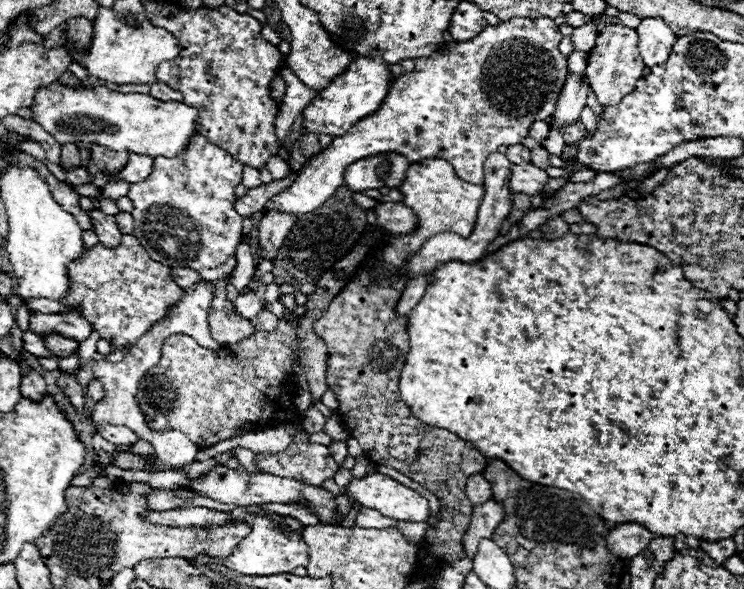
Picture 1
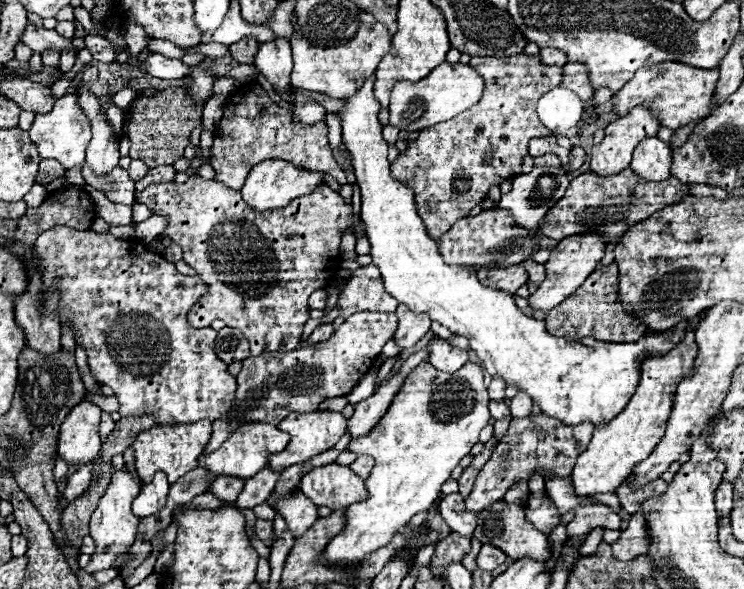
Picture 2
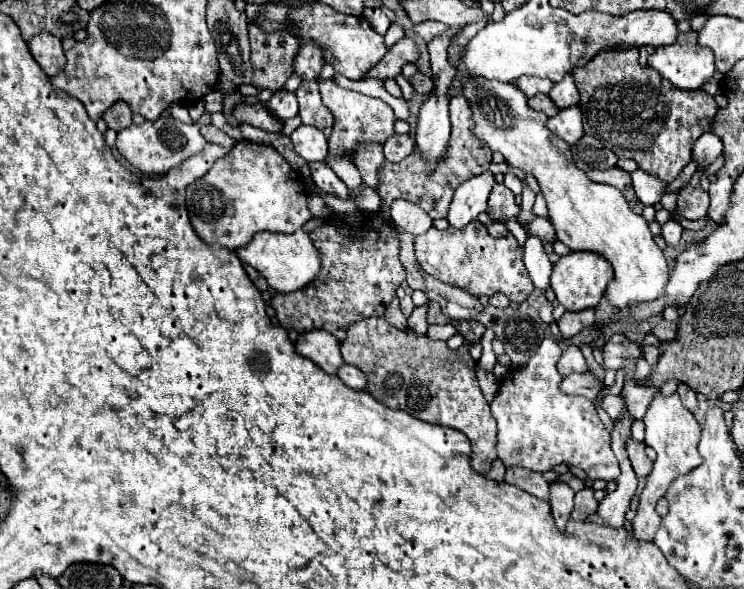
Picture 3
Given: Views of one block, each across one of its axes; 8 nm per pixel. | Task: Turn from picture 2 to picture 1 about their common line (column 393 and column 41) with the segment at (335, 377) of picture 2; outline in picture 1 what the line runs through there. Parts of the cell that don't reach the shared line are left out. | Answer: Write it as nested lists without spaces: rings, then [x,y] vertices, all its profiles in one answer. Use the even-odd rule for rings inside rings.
[[[70,312],[70,314],[32,314],[28,330],[46,336],[46,334],[60,334],[70,340],[86,340],[92,332],[90,322],[84,316]]]

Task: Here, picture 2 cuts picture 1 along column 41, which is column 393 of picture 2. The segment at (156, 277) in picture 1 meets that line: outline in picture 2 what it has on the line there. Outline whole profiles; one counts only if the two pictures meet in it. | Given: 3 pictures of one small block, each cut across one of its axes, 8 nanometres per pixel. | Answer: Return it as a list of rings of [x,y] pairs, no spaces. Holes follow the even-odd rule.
[[[370,264],[370,266],[362,266],[360,270],[356,270],[350,280],[346,282],[342,294],[340,294],[340,300],[338,300],[338,306],[332,308],[328,312],[328,316],[320,318],[320,320],[314,320],[310,318],[306,324],[304,324],[304,330],[302,330],[302,342],[312,334],[312,330],[318,326],[318,324],[324,324],[324,322],[332,322],[334,318],[338,318],[340,314],[344,318],[348,318],[350,314],[354,314],[356,310],[370,310],[370,312],[396,312],[396,306],[398,302],[394,302],[394,298],[390,298],[390,294],[386,294],[384,286],[382,286],[382,278],[380,278],[380,270]]]

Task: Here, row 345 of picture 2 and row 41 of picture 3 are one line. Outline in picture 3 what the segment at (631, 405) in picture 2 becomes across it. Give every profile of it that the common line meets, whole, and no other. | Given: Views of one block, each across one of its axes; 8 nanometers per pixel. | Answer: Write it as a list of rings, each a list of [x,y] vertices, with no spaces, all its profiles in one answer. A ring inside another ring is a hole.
[[[684,32],[674,44],[658,48],[648,66],[680,90],[698,90],[716,74],[714,54],[698,46],[696,32]]]

